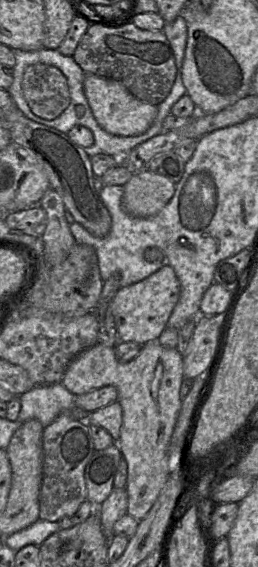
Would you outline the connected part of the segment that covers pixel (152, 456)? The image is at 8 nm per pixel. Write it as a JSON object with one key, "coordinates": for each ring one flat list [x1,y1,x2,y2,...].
{"coordinates":[[158,341,143,344,139,354,127,363,117,360,114,347,97,343,70,361,61,380,74,395,108,385,117,389,117,401,123,411,117,442,128,465,127,514,138,521,148,514,172,472,169,445,182,405,179,392,183,380,183,356,177,348,166,348]]}

